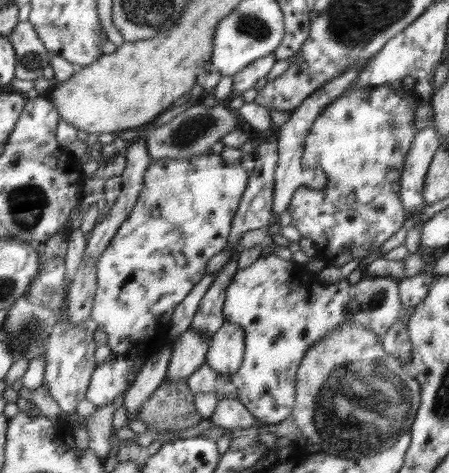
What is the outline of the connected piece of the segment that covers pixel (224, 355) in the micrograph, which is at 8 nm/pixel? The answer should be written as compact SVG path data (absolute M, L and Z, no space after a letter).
M224 322L209 342L205 361L219 375L237 373L244 356L244 331L242 327Z

